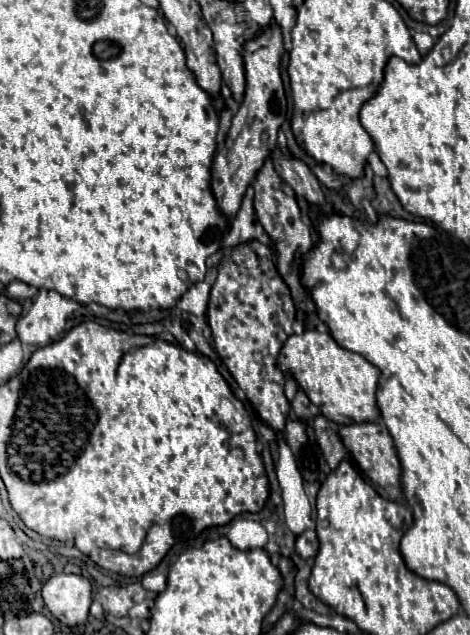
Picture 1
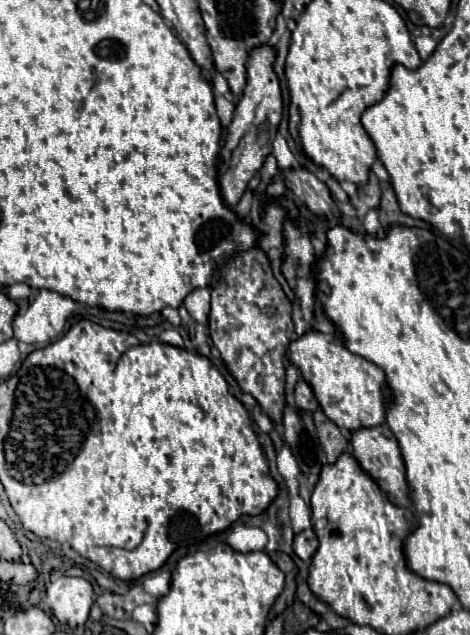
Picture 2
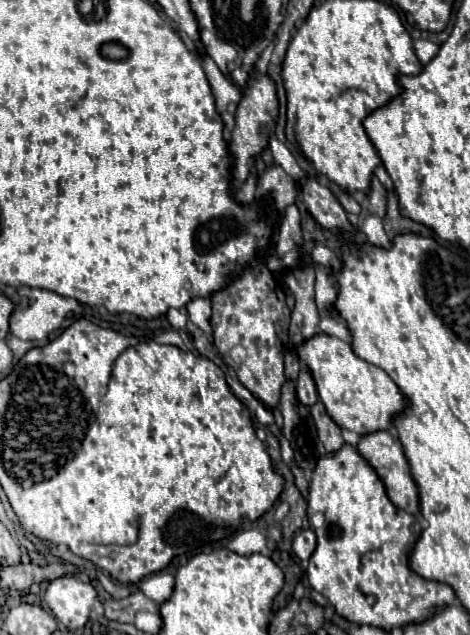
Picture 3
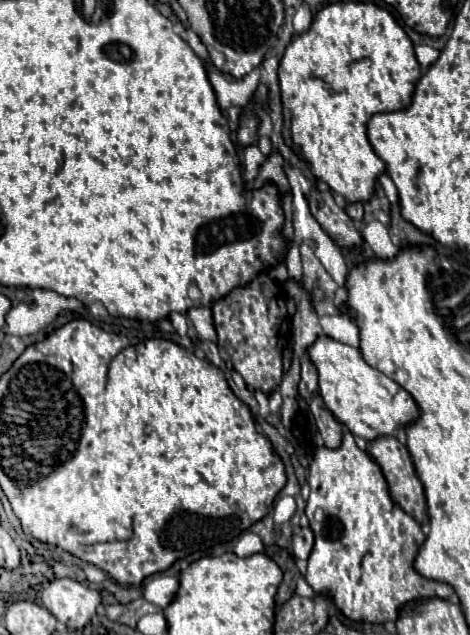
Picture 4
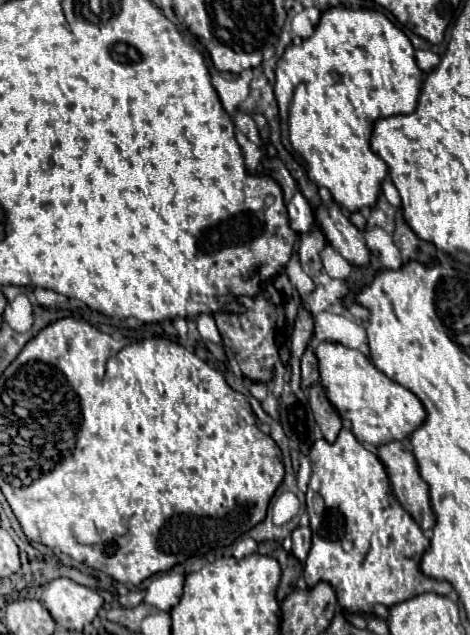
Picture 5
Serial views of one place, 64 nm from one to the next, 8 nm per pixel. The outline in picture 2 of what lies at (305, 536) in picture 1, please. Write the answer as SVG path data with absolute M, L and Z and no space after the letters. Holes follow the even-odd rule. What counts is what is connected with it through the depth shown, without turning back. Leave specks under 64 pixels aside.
M312 528L294 536L293 550L298 558L310 560L312 554L316 552L316 548L318 548L318 538Z

